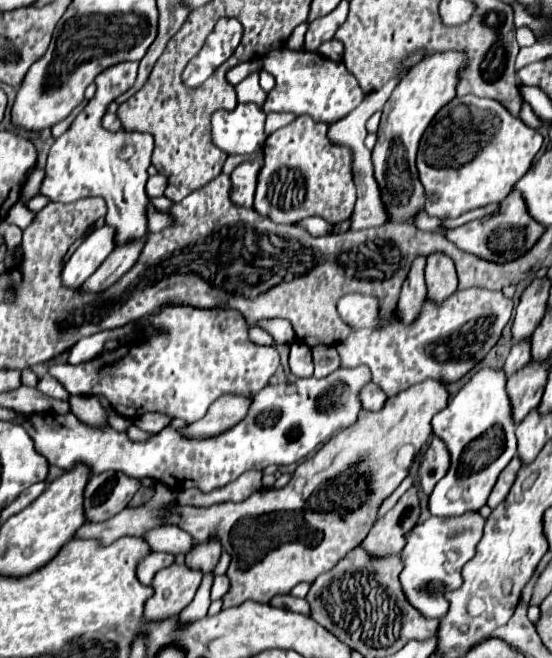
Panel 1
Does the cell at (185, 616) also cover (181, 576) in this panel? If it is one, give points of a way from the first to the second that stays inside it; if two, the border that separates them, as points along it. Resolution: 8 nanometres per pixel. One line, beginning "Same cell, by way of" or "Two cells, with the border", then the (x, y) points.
Two cells, with the border (178, 618), (179, 613), (194, 599), (200, 587), (203, 574)

